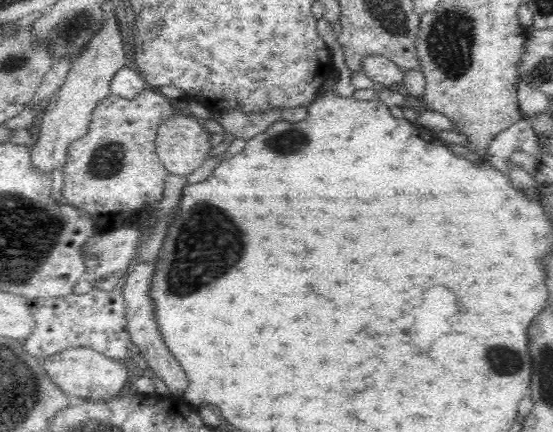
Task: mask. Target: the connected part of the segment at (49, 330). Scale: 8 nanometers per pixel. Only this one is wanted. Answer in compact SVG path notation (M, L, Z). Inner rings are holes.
M122 287L113 291L93 288L85 294L74 294L61 297L47 297L37 301L28 301L29 311L33 314L35 326L25 339L25 352L43 360L55 353L75 347L91 348L107 357L126 361L132 349L129 332L125 321L125 300Z

